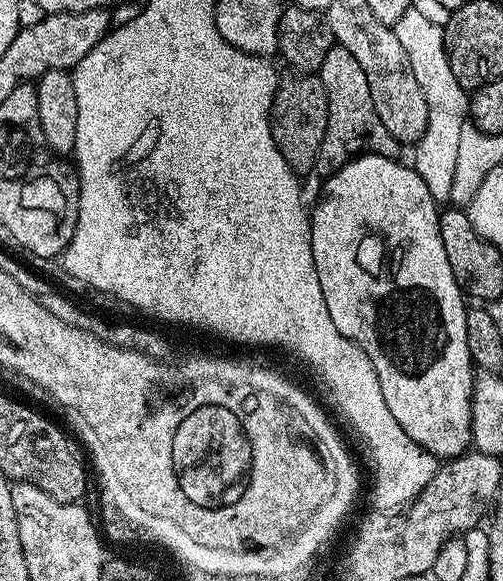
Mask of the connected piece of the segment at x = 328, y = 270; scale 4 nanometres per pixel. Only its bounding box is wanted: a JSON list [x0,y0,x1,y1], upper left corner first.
[308,154,476,460]

